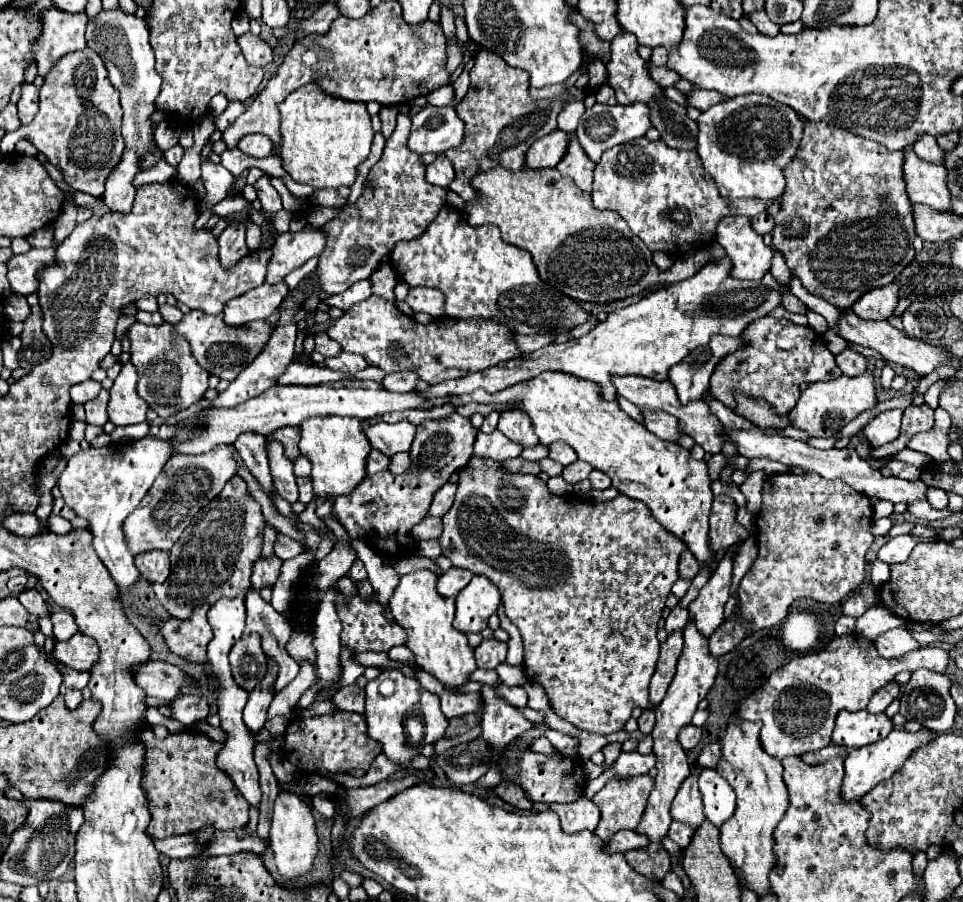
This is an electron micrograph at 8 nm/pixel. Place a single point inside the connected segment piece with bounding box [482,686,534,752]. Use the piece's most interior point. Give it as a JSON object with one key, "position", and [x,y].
{"position":[501,722]}

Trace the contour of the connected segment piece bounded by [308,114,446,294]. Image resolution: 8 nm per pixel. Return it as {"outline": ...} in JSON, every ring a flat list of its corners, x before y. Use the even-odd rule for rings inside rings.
{"outline":[[398,114,396,130,386,140,382,158,372,166,366,178,366,190,362,192,358,202,344,206,336,214,336,218,322,226,326,246,320,254,314,280,308,280,322,292,342,294,354,282,370,278,380,260,390,254,396,242,420,236,426,226,438,216,438,210,446,204,446,188,432,186,424,180,426,166,420,162,418,154,408,150,408,134,410,116]]}

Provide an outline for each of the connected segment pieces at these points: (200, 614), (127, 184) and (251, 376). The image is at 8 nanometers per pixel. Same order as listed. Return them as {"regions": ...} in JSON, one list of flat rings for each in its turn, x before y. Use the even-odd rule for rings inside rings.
{"regions":[[[202,604,186,620,168,618,168,620,158,620,154,624,158,634,164,638,166,646,170,648,170,652,196,664,208,662,207,646,212,640,212,630,206,620,208,608,210,606]],[[124,148,120,162,114,166,114,170,106,178,106,192,104,192,104,204,114,210,128,214,130,206,134,202,134,176,142,170,142,156,134,148]],[[300,290,296,296,288,296,282,308,282,314,278,318,278,330,274,330,274,338,270,338,270,346,266,346,266,350,262,350,262,354,250,364,246,366,246,370,242,370,242,374,238,374,238,378,234,382,230,382,228,390,224,390,222,394,218,394,218,398,214,400,212,408,230,408,236,406,238,402,246,402,258,394,262,394,264,390,268,390,270,386,276,384,278,376,286,370,286,366,294,360,294,342,296,342,296,324,290,322,290,314,294,314,294,310,298,310,298,306,302,306,302,296,304,292]]]}

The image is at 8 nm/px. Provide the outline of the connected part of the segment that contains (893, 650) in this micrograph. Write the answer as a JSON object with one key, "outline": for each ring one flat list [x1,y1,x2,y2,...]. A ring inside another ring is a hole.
{"outline":[[894,628,894,630,888,630,884,634,880,634,876,640,876,650,880,656,884,658,898,658,898,656,904,656,912,650,916,650,920,644,912,638,912,634,906,630,906,628]]}

